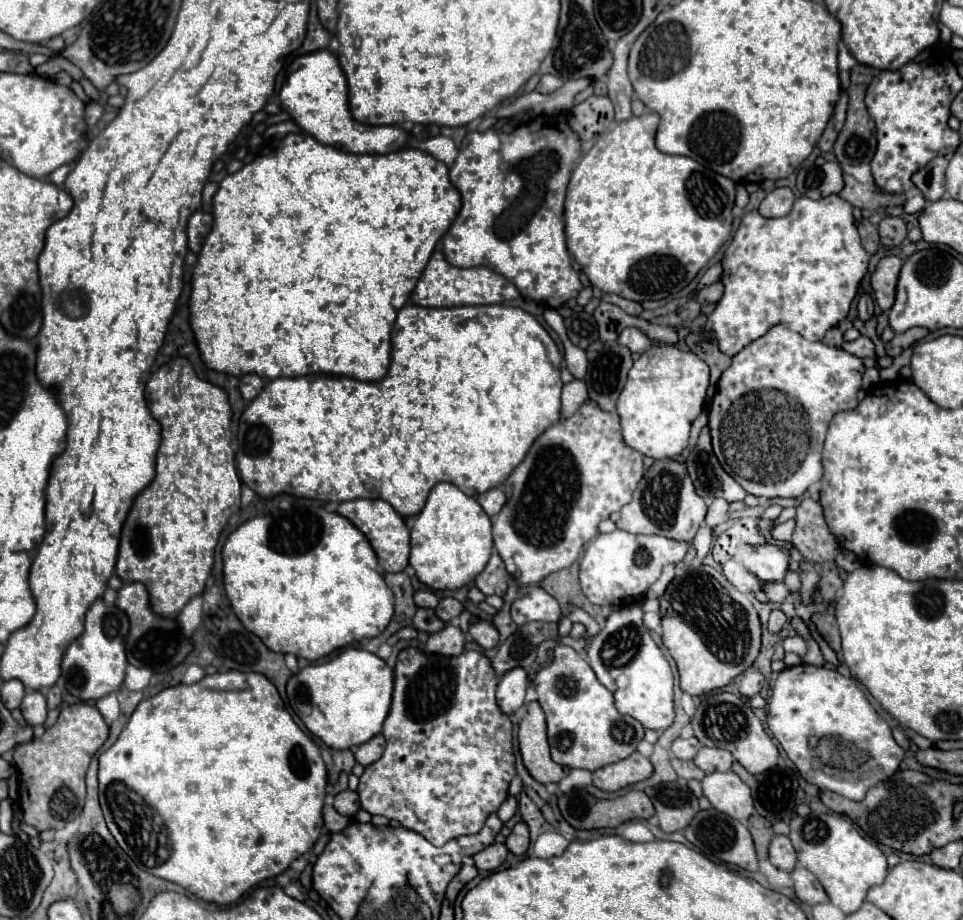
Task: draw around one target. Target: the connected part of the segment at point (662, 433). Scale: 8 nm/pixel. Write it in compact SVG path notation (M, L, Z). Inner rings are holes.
M653 344L647 352L643 352L633 362L627 376L627 384L617 400L617 414L621 418L619 424L621 424L623 442L629 448L641 452L643 456L649 456L655 460L673 458L681 454L687 448L691 424L703 410L707 386L709 386L709 366L703 360L695 358L695 354L691 354L689 350L679 350L669 344Z

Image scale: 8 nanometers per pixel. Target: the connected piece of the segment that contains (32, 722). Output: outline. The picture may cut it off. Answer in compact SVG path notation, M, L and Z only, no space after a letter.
M27 690L25 698L23 698L23 704L21 704L21 712L23 712L23 718L29 726L41 726L47 718L45 696L41 692Z

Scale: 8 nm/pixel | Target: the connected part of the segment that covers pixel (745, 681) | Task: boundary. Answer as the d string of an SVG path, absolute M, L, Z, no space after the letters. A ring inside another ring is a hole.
M749 668L749 670L741 676L741 680L739 680L739 690L741 690L741 694L743 694L745 698L751 698L751 696L755 696L755 694L761 692L763 684L765 684L763 674L761 674L759 670Z

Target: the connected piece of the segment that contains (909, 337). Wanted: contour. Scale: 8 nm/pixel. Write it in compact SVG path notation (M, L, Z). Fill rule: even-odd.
M911 328L911 330L903 332L903 334L895 334L893 340L887 344L887 350L889 350L889 354L899 354L901 350L909 348L913 342L925 338L927 334L929 334L927 328Z

